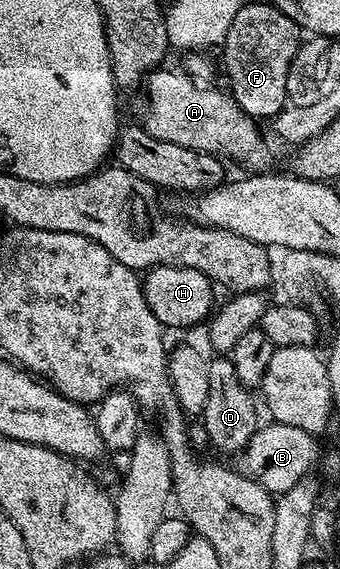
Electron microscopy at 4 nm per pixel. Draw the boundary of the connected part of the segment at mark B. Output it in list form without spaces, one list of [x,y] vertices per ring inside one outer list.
[[[268,422],[256,429],[246,447],[238,454],[238,470],[251,480],[257,480],[268,492],[279,494],[290,490],[298,481],[305,479],[308,472],[316,464],[320,456],[320,448],[316,445],[317,437],[306,430],[298,430],[298,426],[286,426]]]

